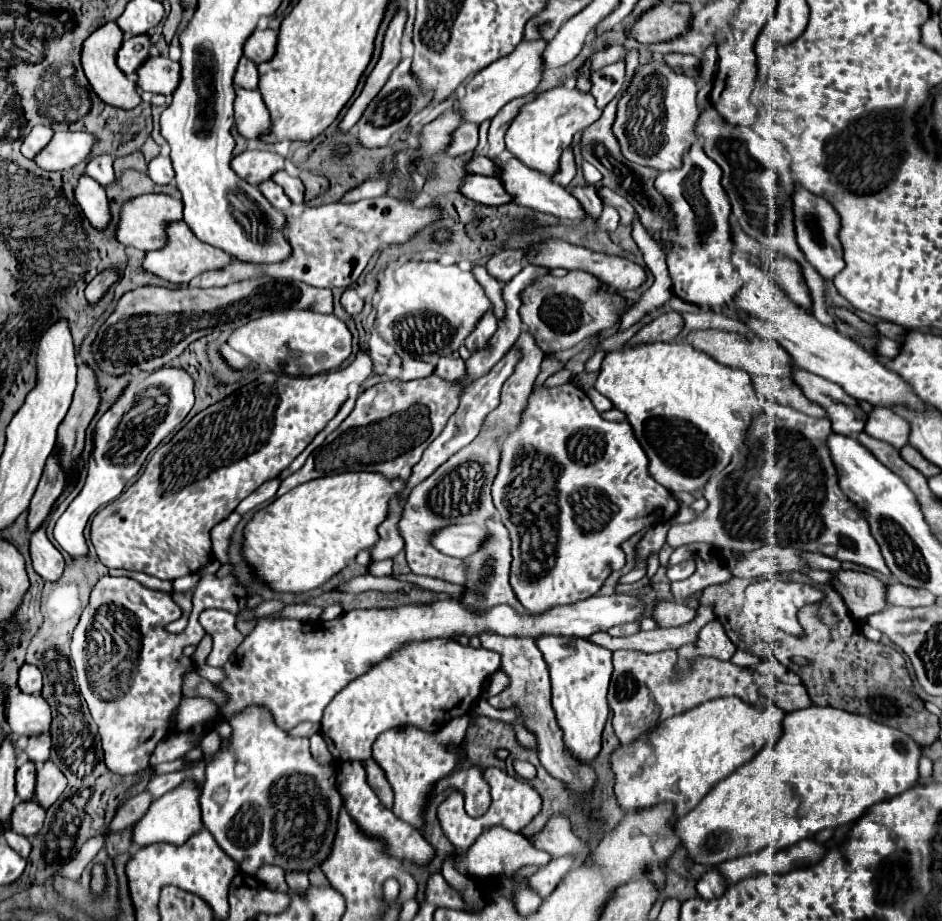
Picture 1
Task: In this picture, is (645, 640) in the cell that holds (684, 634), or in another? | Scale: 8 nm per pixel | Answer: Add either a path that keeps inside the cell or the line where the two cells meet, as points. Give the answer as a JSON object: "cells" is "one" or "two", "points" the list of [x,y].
{"cells":"one","points":[[648,643]]}

